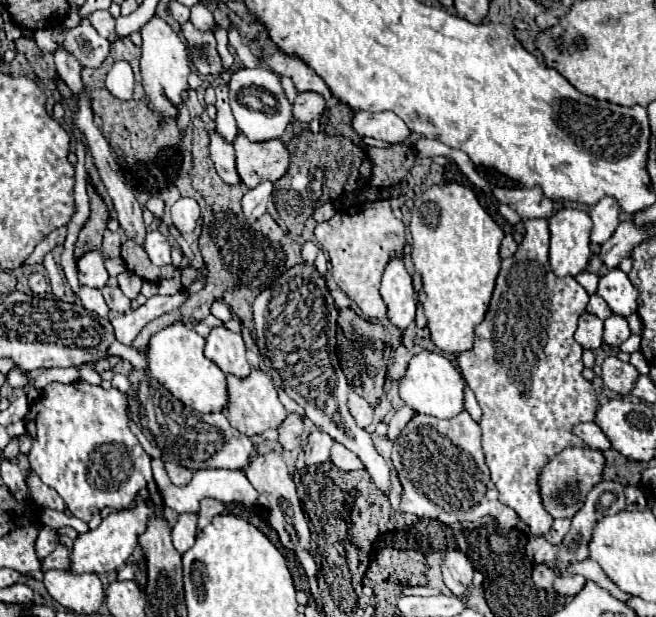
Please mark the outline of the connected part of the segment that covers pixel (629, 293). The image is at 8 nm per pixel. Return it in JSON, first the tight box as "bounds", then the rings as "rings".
{"bounds":[595,268,637,316],"rings":[[[619,268],[599,278],[599,286],[595,294],[601,296],[607,302],[607,306],[611,308],[611,312],[615,314],[629,316],[637,312],[637,290],[629,282],[627,274],[621,272]]]}

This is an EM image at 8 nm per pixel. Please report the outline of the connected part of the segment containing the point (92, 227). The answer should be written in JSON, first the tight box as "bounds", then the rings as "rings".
{"bounds":[75,178,109,258],"rings":[[[87,178],[87,194],[89,194],[89,200],[91,200],[91,216],[89,216],[89,220],[85,222],[85,226],[79,232],[79,240],[75,244],[75,258],[85,254],[87,250],[101,248],[103,232],[105,232],[107,222],[109,222],[107,204],[103,202],[101,194],[95,190],[91,178]]]}

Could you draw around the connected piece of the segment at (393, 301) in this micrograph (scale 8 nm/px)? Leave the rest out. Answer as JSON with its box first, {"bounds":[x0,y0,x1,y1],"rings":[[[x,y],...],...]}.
{"bounds":[381,242,417,328],"rings":[[[407,242],[395,256],[389,260],[381,280],[381,296],[387,304],[387,316],[397,328],[407,328],[415,320],[417,294],[411,284],[411,276],[403,264],[403,258],[411,254],[411,244]]]}

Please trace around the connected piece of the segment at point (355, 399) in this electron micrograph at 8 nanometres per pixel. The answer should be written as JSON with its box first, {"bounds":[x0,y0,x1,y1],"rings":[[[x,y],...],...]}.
{"bounds":[349,392,375,428],"rings":[[[355,392],[349,394],[349,410],[351,410],[357,426],[367,428],[373,422],[373,414],[375,414],[373,406],[365,398],[361,398],[359,394],[355,394]]]}

